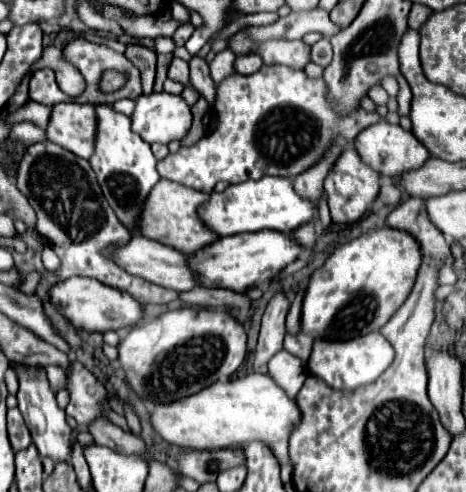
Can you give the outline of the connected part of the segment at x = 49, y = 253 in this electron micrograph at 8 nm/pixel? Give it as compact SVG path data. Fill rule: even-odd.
M47 244L43 246L43 254L41 254L41 258L43 258L43 266L45 266L47 270L57 270L57 266L59 266L57 254L55 254Z

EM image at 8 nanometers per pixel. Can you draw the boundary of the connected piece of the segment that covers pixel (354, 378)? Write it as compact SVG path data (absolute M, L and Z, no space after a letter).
M371 332L369 336L361 336L357 340L347 340L347 342L315 340L307 368L313 376L319 376L321 380L325 380L327 386L331 386L333 390L351 392L365 384L375 382L391 366L393 358L395 358L395 350L385 340L385 336L381 332Z

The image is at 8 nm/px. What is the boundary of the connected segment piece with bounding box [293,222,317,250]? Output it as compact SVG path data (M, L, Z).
M313 222L303 224L301 228L297 228L297 232L293 232L293 236L297 236L297 240L301 240L301 242L305 244L305 248L313 250L315 238L317 238L317 234L315 234L315 230L313 230Z

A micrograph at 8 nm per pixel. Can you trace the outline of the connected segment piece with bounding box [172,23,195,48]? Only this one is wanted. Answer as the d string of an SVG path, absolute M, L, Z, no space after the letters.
M191 23L180 26L172 36L176 47L178 48L184 46L187 40L193 34L194 30L195 28Z

